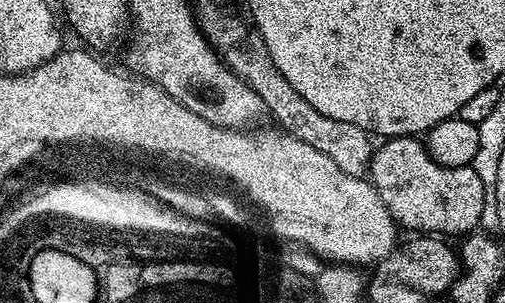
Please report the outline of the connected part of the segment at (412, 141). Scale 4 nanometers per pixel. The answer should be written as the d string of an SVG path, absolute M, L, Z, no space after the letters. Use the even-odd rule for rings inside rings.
M390 136L384 142L378 143L373 153L373 161L369 164L367 176L373 185L373 189L379 194L379 198L383 202L383 206L387 206L387 210L402 229L417 228L413 230L416 230L421 234L445 234L441 232L447 232L451 236L458 235L457 237L460 237L462 234L472 233L474 229L478 227L480 216L483 214L484 184L480 181L480 178L475 170L472 166L463 168L448 168L447 166L437 164L436 161L433 160L431 153L429 153L426 148L426 145L422 143L417 136Z

